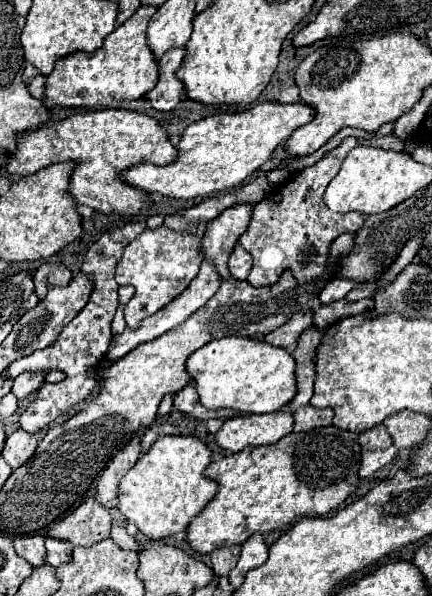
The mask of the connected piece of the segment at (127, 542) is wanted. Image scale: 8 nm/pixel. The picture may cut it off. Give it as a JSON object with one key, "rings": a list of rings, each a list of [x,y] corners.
{"rings":[[[114,526],[112,532],[110,532],[110,538],[120,546],[120,548],[126,548],[126,550],[136,550],[136,552],[142,552],[138,540],[134,536],[130,536],[126,532],[126,528],[120,528],[120,526]]]}

